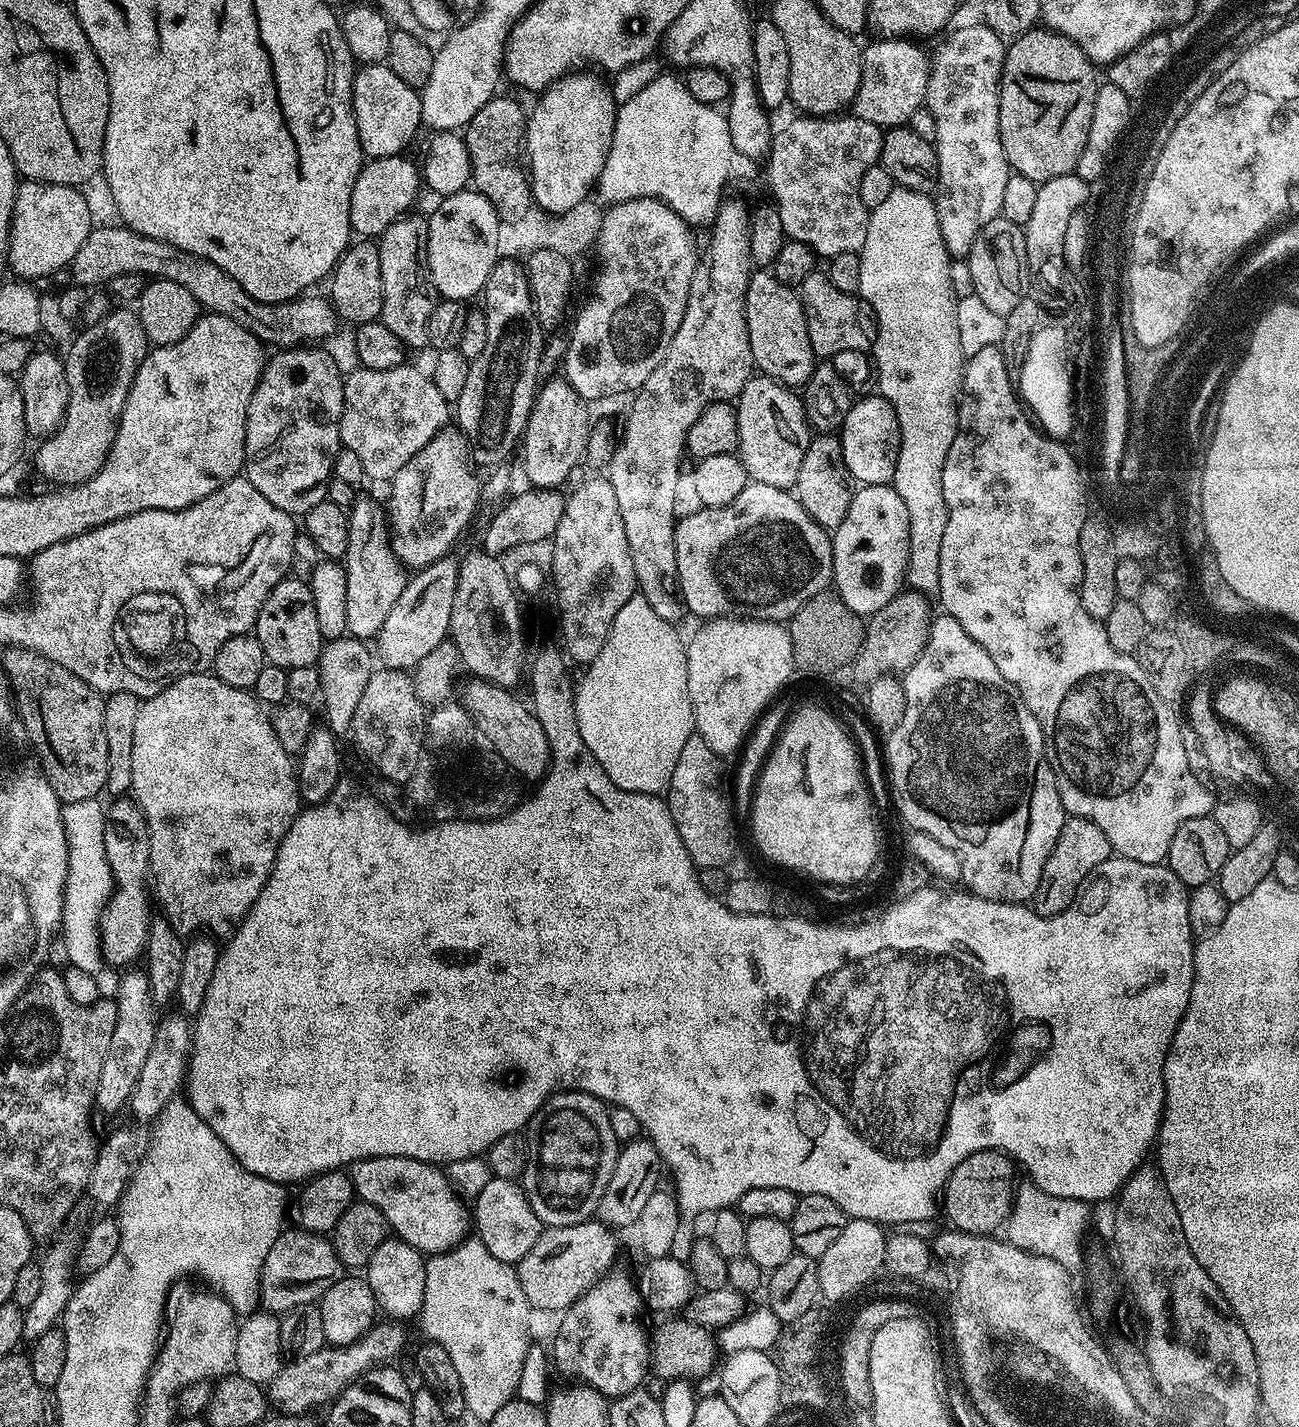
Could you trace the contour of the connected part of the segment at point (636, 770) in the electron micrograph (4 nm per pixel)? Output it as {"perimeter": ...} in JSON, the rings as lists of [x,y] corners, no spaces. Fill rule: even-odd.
{"perimeter":[[[632,596],[618,610],[606,646],[583,669],[584,677],[575,685],[576,717],[582,742],[598,758],[602,770],[610,774],[610,782],[622,790],[647,796],[667,793],[670,778],[674,778],[674,766],[678,766],[678,754],[682,754],[682,746],[694,734],[696,723],[688,693],[688,653],[685,641],[680,641],[676,631],[673,625],[654,614],[644,596]]]}

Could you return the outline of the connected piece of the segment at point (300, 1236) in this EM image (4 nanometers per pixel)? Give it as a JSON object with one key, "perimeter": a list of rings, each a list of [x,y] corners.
{"perimeter":[[[299,1226],[289,1227],[281,1232],[274,1246],[270,1246],[270,1254],[266,1254],[260,1275],[260,1304],[273,1314],[283,1314],[303,1304],[316,1304],[345,1272],[332,1249],[331,1239],[306,1232]]]}

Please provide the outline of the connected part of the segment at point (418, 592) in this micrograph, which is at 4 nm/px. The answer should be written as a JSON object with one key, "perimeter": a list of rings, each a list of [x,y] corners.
{"perimeter":[[[456,554],[438,558],[430,566],[419,569],[409,579],[407,586],[402,590],[402,594],[398,594],[398,602],[394,602],[386,622],[382,622],[380,635],[375,637],[374,640],[374,644],[380,647],[381,658],[384,659],[381,661],[387,667],[405,670],[415,669],[416,664],[422,662],[422,658],[426,658],[426,654],[430,654],[430,650],[434,650],[434,646],[438,646],[443,640],[449,639],[450,610],[454,610],[454,590],[458,590],[460,561],[461,557],[459,555],[456,556]]]}

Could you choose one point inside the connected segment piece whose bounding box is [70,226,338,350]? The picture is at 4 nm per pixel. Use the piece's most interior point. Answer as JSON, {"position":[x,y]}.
{"position":[307,320]}

